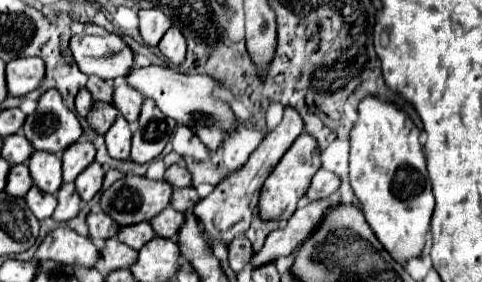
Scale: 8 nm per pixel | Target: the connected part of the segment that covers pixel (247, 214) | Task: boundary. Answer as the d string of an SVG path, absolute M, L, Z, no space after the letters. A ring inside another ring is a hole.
M287 106L281 124L263 138L263 142L259 144L259 148L249 156L249 160L243 166L243 170L239 174L231 174L229 178L225 178L221 184L215 186L215 190L207 198L203 198L201 202L195 204L193 216L203 226L209 244L215 242L215 240L221 240L221 242L229 244L235 236L241 236L241 234L245 234L249 230L251 216L253 216L253 210L257 208L259 192L261 192L261 186L263 186L265 178L277 166L277 162L281 160L281 156L291 148L291 144L295 142L295 138L303 132L303 124L305 122L303 122L301 114L295 108Z

